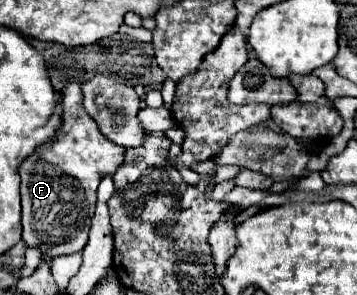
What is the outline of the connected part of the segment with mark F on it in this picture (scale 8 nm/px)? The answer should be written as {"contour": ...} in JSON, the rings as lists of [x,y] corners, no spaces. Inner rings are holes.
{"contour":[[[69,83],[63,91],[63,127],[55,141],[41,145],[31,157],[21,163],[21,203],[23,203],[23,243],[35,247],[41,255],[71,255],[83,251],[91,227],[91,217],[97,203],[97,187],[105,175],[115,175],[115,171],[125,161],[125,149],[99,137],[95,121],[83,109],[83,93],[77,83]]]}

